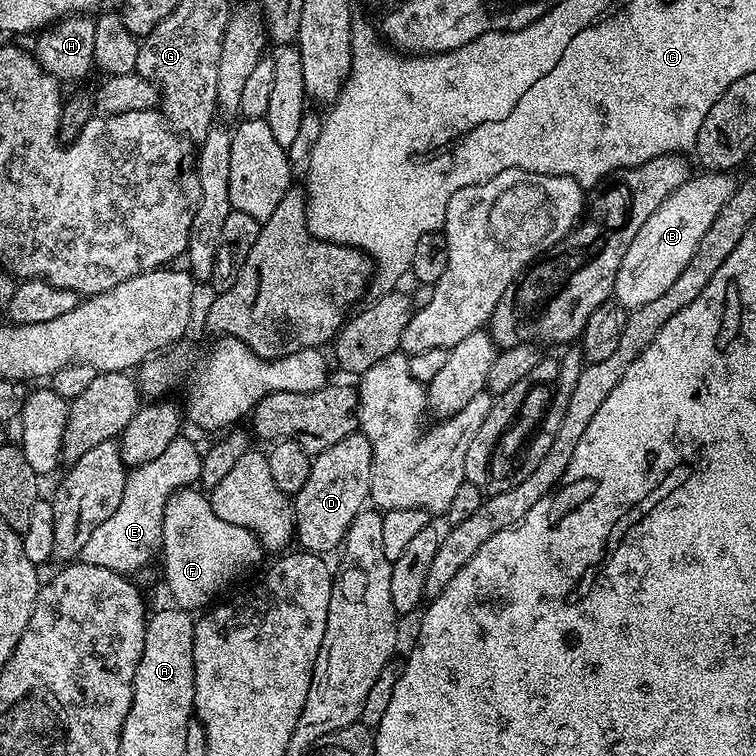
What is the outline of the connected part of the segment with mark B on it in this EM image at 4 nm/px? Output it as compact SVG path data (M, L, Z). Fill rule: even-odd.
M728 172L694 174L650 214L650 218L642 224L630 242L622 258L622 266L618 268L613 292L616 302L627 310L644 306L651 299L658 298L682 274L683 267L690 262L703 235L709 230L722 206L730 200L730 195L734 194L738 182L731 176Z

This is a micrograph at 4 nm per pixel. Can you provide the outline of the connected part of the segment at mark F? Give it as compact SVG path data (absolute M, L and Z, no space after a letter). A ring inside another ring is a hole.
M189 486L170 494L166 502L159 555L162 560L164 556L164 584L176 599L173 601L185 610L193 610L211 605L219 592L250 575L266 552L253 532L220 520L218 514L214 514L211 499L203 491Z

